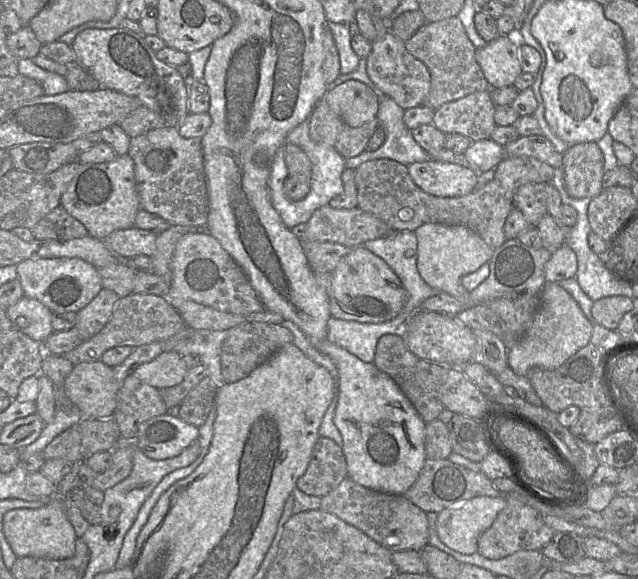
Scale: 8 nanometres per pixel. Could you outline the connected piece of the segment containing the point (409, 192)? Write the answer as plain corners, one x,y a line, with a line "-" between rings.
505,157
495,168
494,178
483,187
460,197
438,197
426,193
415,184
408,166
392,159
374,159
355,168
357,207
397,231
415,231
426,223
465,225
495,250
507,240
504,224
514,207
515,191
526,183
552,183
554,172
554,167
533,157

